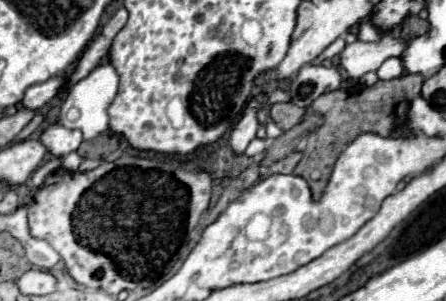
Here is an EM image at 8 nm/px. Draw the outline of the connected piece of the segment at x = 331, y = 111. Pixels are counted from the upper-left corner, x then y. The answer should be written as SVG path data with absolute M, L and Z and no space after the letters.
M407 73L407 75L401 75L401 77L391 79L391 81L379 81L377 85L365 87L365 89L325 93L319 99L315 99L315 103L311 103L311 107L307 107L305 111L303 111L303 107L297 107L293 103L273 103L271 105L269 115L283 131L289 131L297 123L301 123L303 113L319 113L319 115L323 115L325 121L329 121L329 125L323 127L323 131L321 131L321 127L317 127L313 133L309 133L309 137L305 139L303 157L301 157L301 161L297 163L297 167L293 171L295 175L303 177L309 183L315 201L323 195L325 187L321 187L319 181L313 181L311 173L317 169L317 171L323 171L323 175L325 175L321 181L329 179L333 163L343 153L343 147L347 147L347 143L351 143L351 139L355 139L361 133L377 133L377 135L383 135L383 137L391 135L391 131L395 129L397 117L401 117L405 113L407 105L415 97L413 87L421 85L421 83L423 83L423 75Z

